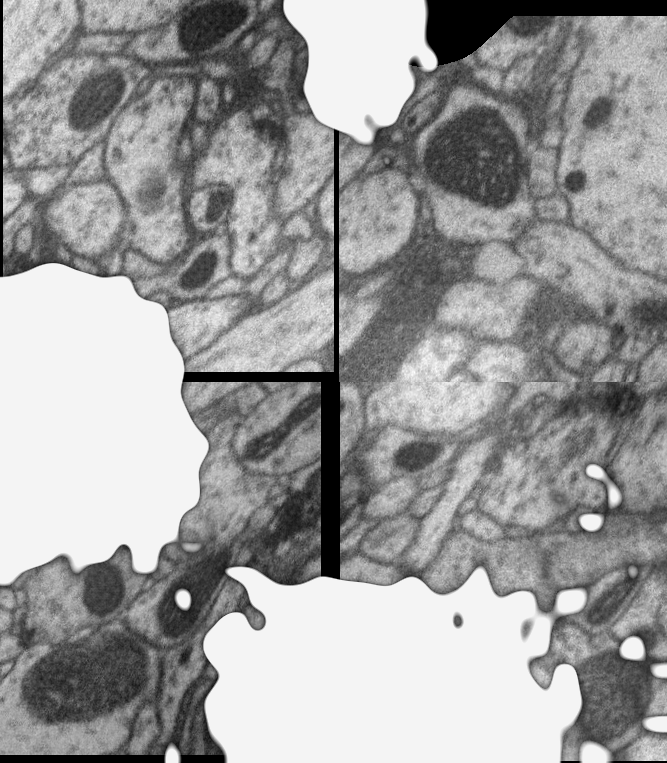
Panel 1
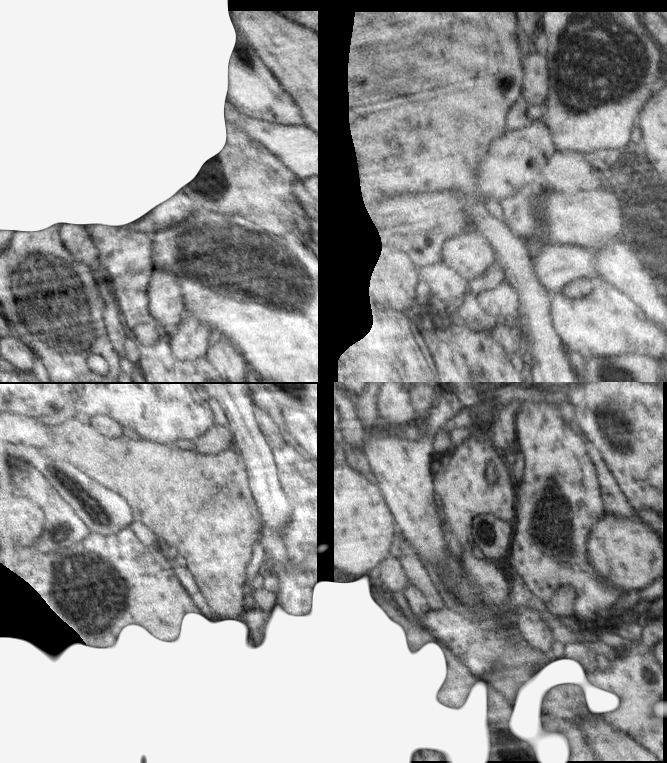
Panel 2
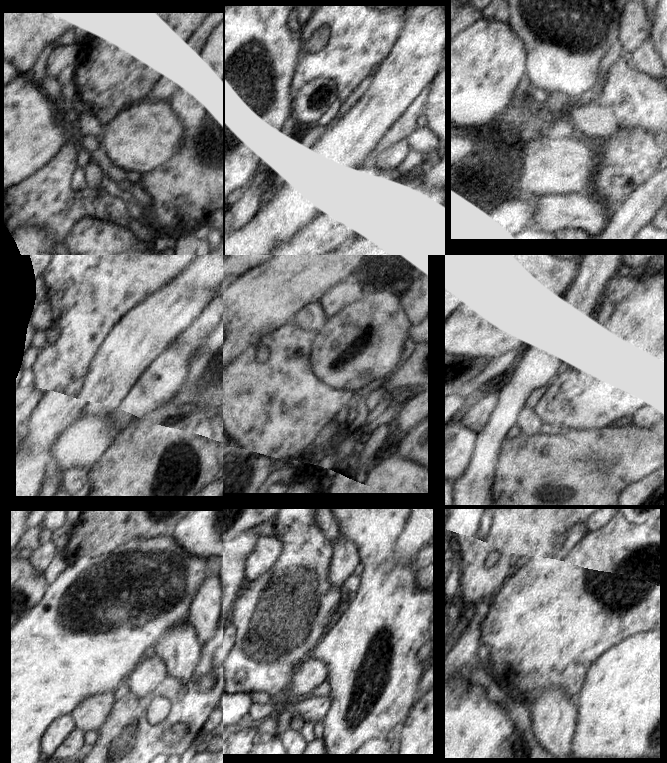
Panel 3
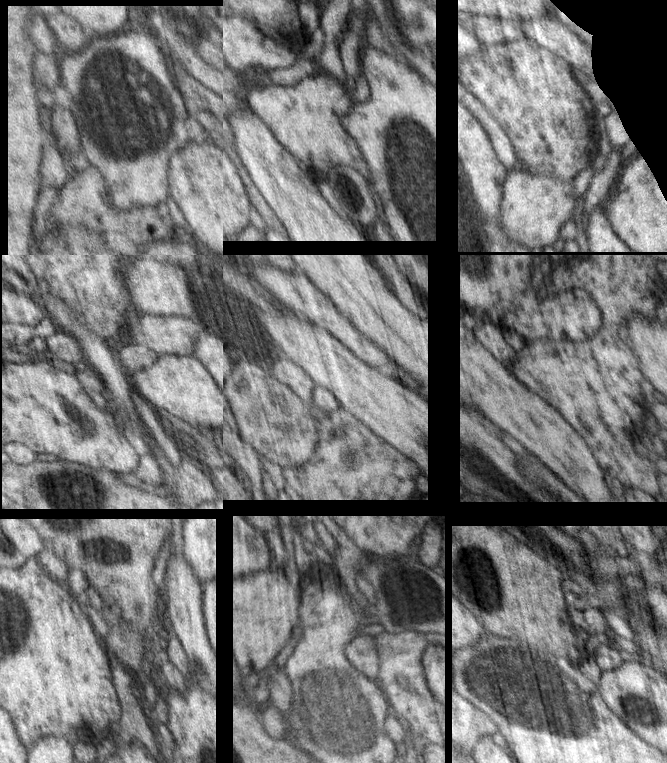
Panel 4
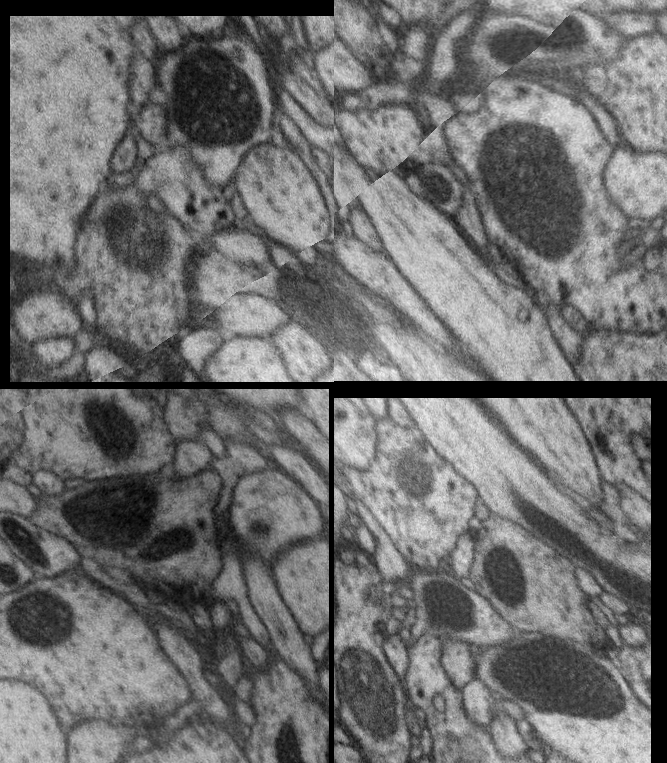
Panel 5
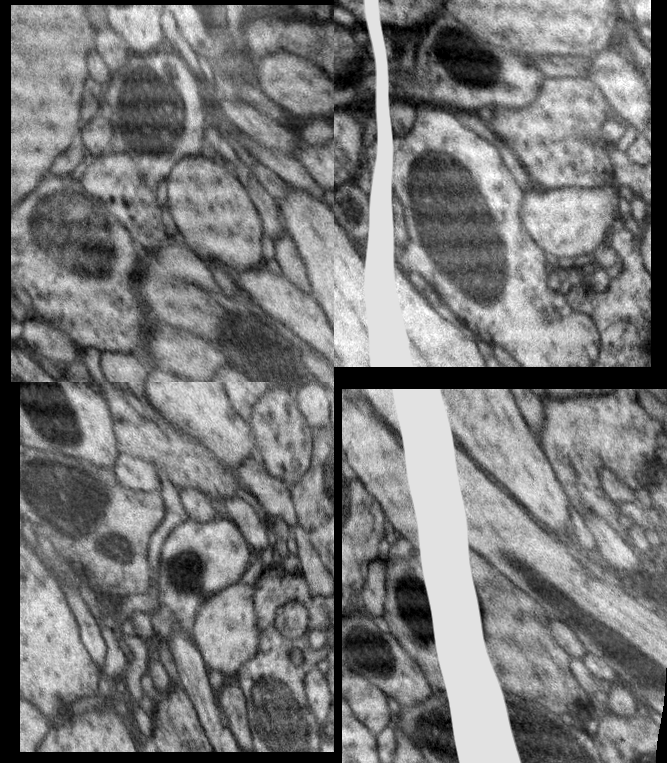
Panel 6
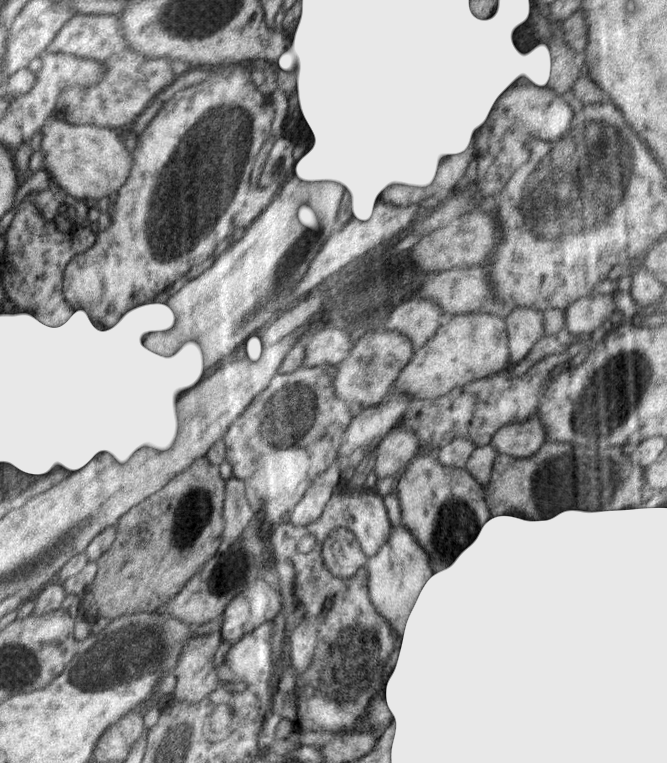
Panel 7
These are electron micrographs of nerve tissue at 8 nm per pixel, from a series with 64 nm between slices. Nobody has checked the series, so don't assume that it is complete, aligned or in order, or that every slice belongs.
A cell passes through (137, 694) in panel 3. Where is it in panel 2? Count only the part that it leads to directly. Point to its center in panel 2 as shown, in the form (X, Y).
(231, 365)

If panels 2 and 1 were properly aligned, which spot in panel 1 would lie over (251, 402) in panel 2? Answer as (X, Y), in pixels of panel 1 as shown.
(438, 486)

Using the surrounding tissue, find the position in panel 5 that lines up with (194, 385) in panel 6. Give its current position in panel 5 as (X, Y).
(257, 359)

